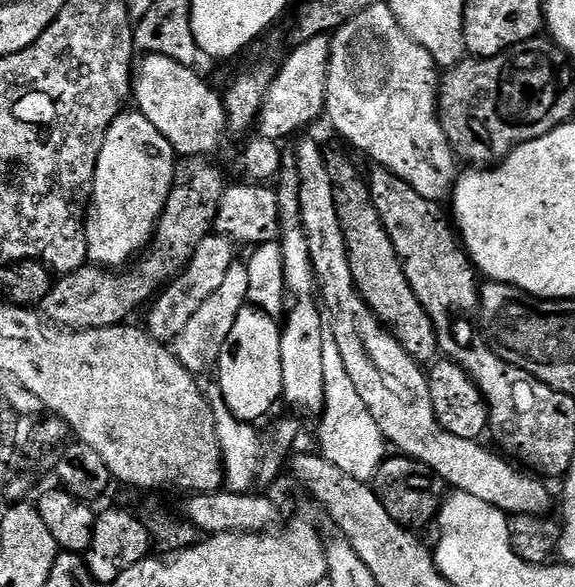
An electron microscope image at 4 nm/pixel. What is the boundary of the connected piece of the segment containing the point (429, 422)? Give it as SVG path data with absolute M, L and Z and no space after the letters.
M303 141L295 149L293 168L299 176L299 221L307 236L309 255L321 293L323 289L321 305L330 318L330 336L341 351L341 359L345 359L345 371L349 371L349 379L353 379L353 387L357 387L357 395L365 399L369 415L377 419L384 442L391 447L396 445L402 456L425 463L437 471L452 490L477 495L477 499L485 499L485 503L503 513L546 514L550 510L547 508L551 505L551 493L538 476L522 473L517 466L506 461L507 457L502 452L486 449L479 441L461 439L441 427L433 411L431 383L424 366L408 355L402 343L359 294L347 258L347 244L337 215L327 158L328 154L323 153L315 141Z

